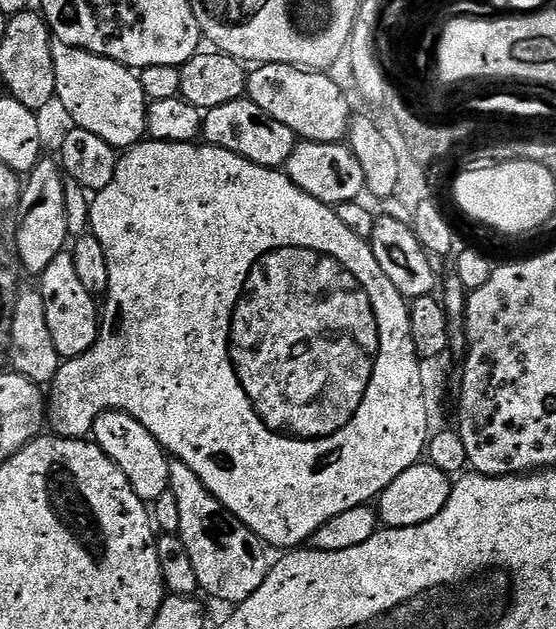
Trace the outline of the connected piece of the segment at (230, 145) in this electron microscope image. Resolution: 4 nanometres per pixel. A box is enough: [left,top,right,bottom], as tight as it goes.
[202,99,298,169]

